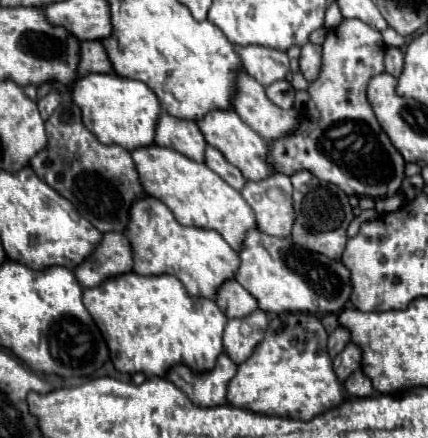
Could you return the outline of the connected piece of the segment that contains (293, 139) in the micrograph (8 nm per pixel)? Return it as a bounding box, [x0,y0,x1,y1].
[266,20,404,198]

